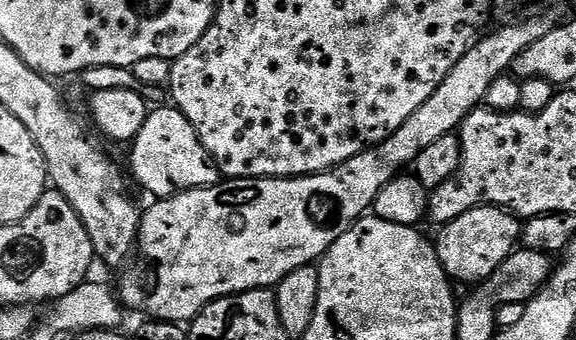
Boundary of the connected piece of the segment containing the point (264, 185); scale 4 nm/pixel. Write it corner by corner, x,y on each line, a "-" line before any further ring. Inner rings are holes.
529,16
522,24
509,24
506,28
497,28
490,36
485,36
476,41
472,46
463,52
459,58
458,64
448,69
446,77
442,81
435,84
430,97
397,130
381,143
365,149
365,151
351,157
345,164
336,167
335,170
321,172
311,176
297,176
289,179
222,179
220,184
213,184
209,188
192,188
186,192
176,192
173,196
157,198
152,201
153,205
149,209
141,212
141,229
137,231
137,248
143,255
149,256
149,264
137,264
134,268
126,267
120,273
121,288
119,287
119,299
126,309
134,308
137,312
146,312
146,317
152,318
154,321
174,321
174,322
192,322
199,313
211,302
215,302
220,296
234,296
236,292
250,292
256,288
272,289
283,278
287,278
287,274
291,274
291,270
302,268
308,264
316,265
324,256
334,242
339,239
356,220
360,220
372,209
375,198
379,194
379,190
383,190
383,186
387,186
387,182
391,182
399,175
402,170
416,161
417,155
427,146
431,146
431,142
436,142
438,138
444,136
452,136
464,124
466,118
472,114
476,108
482,107
487,94
487,86
491,86
491,82
495,82
495,78
506,75
512,69
515,58
519,58
519,54
523,54
523,50
527,50
527,46
534,45
539,42
539,38
543,38
555,26
555,20
549,16

